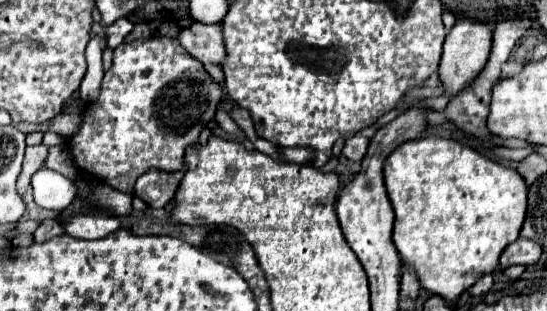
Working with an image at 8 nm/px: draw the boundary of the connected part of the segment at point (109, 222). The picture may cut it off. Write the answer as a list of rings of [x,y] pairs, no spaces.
[[[83,213],[73,215],[73,218],[65,224],[65,232],[73,238],[87,238],[87,240],[97,240],[105,238],[111,232],[119,228],[119,220],[115,216],[104,214]]]

